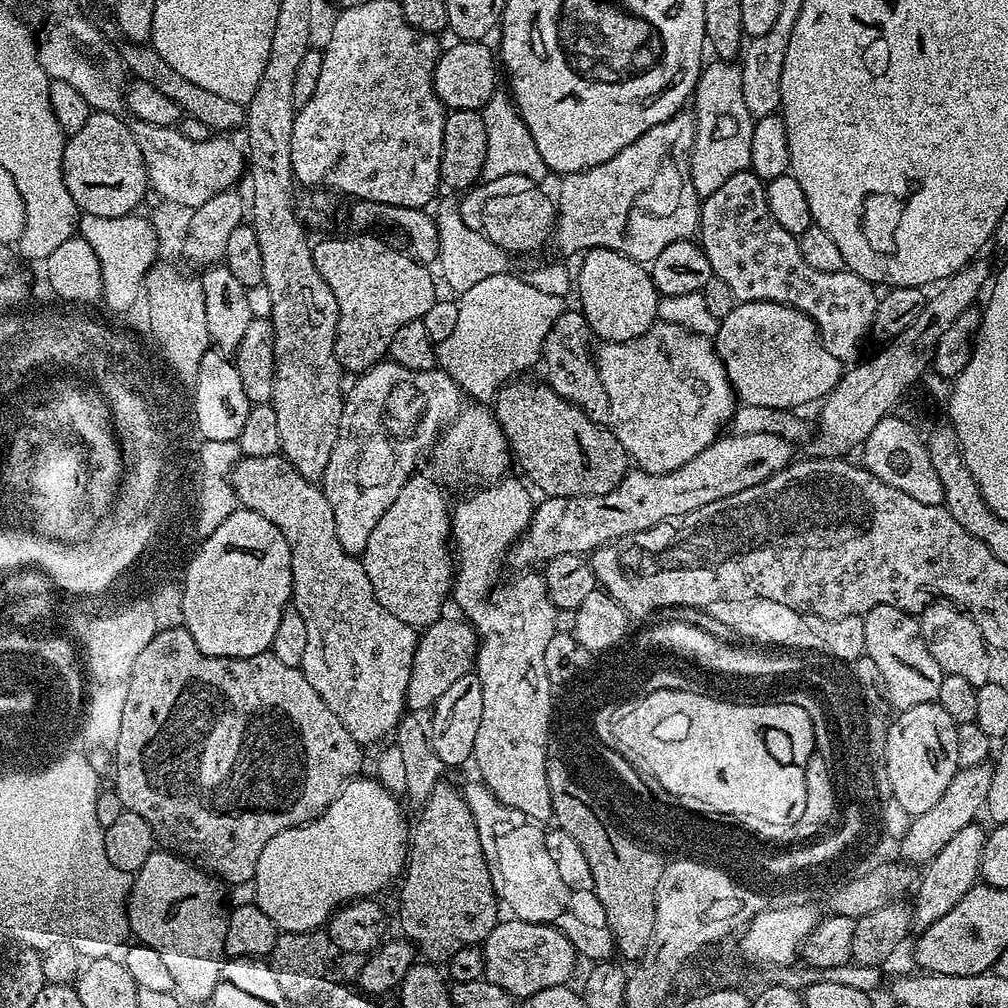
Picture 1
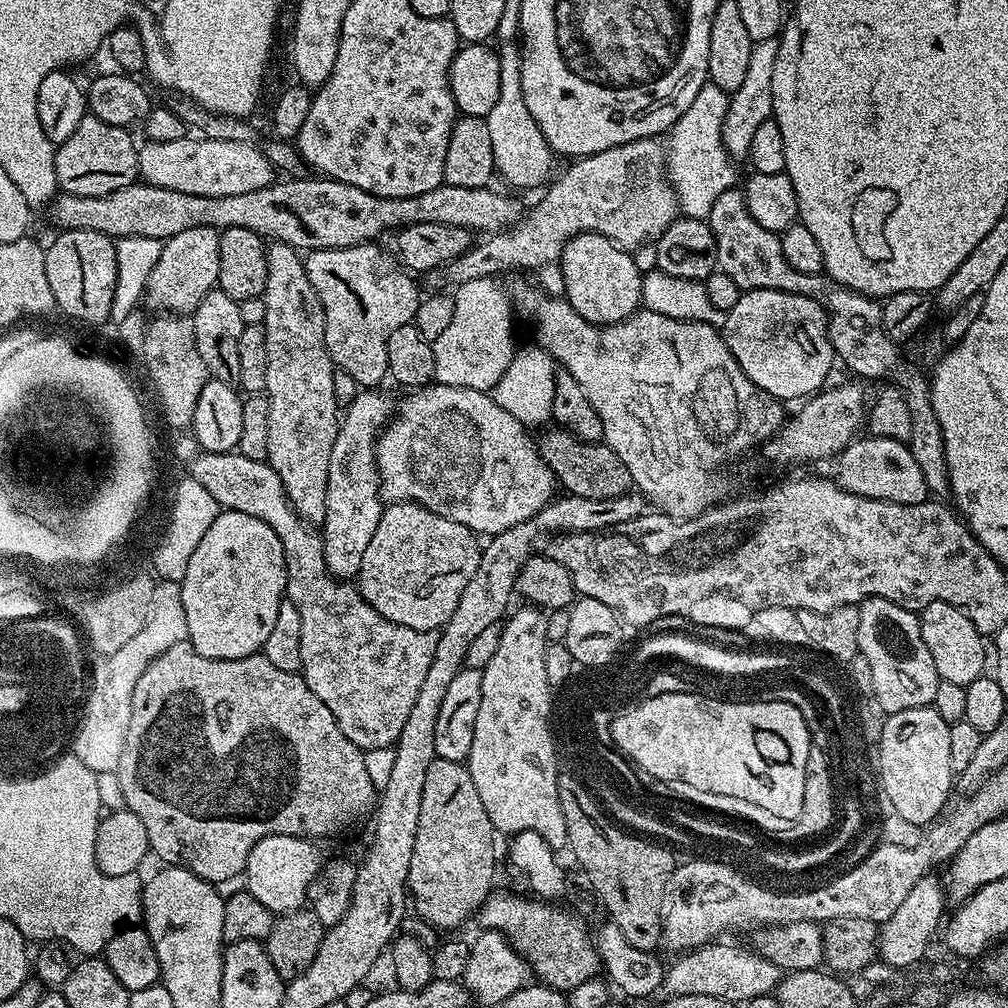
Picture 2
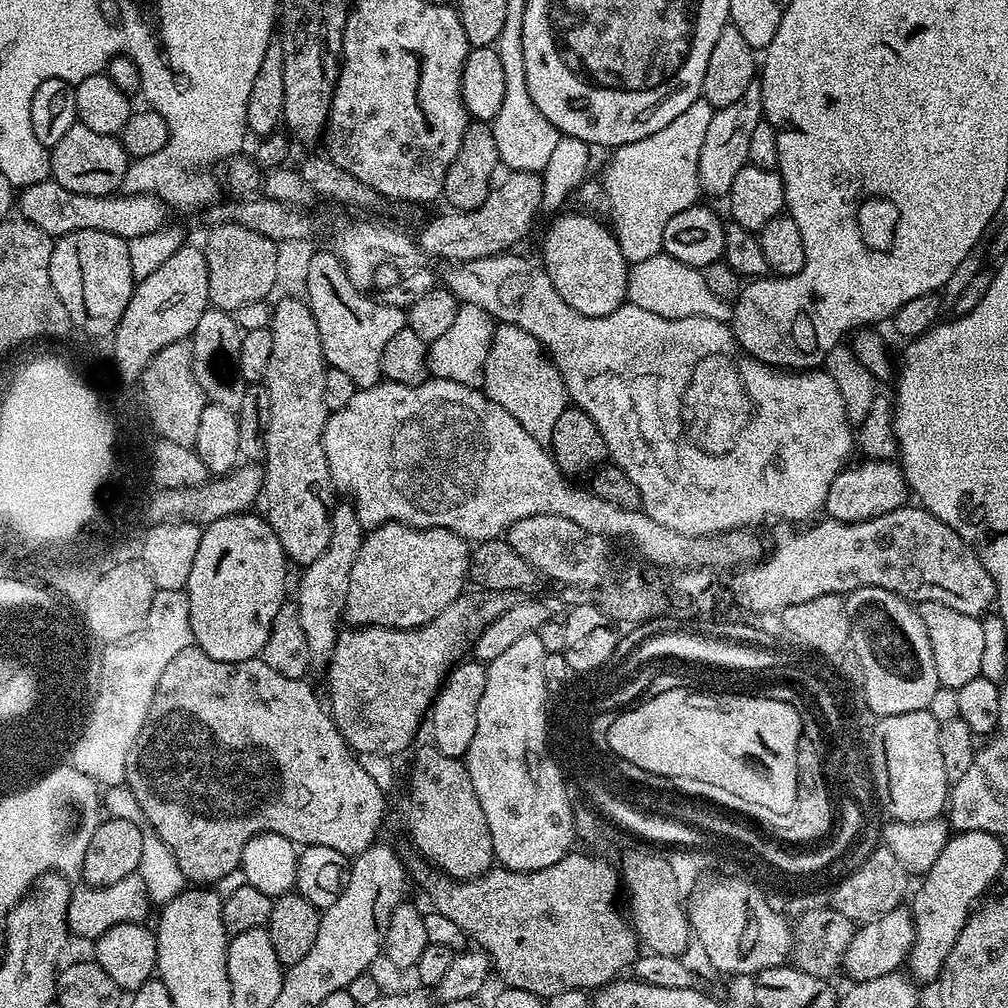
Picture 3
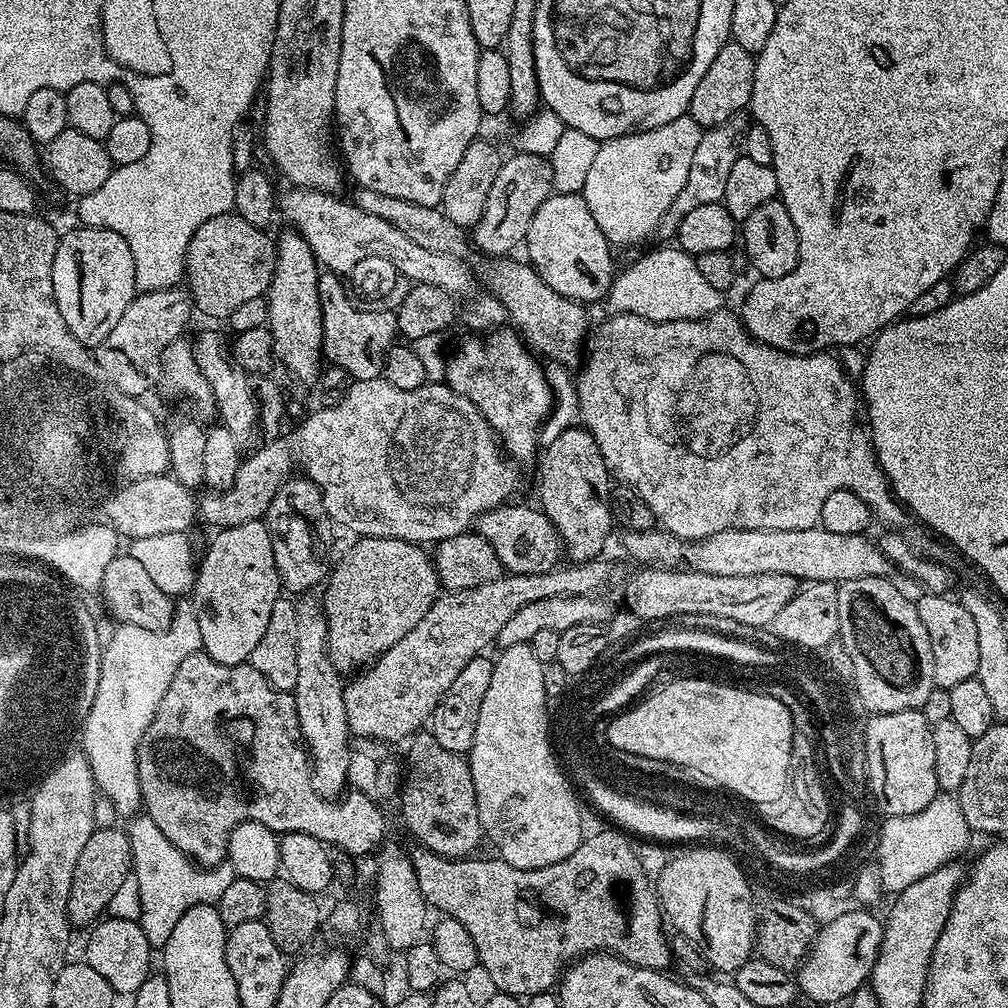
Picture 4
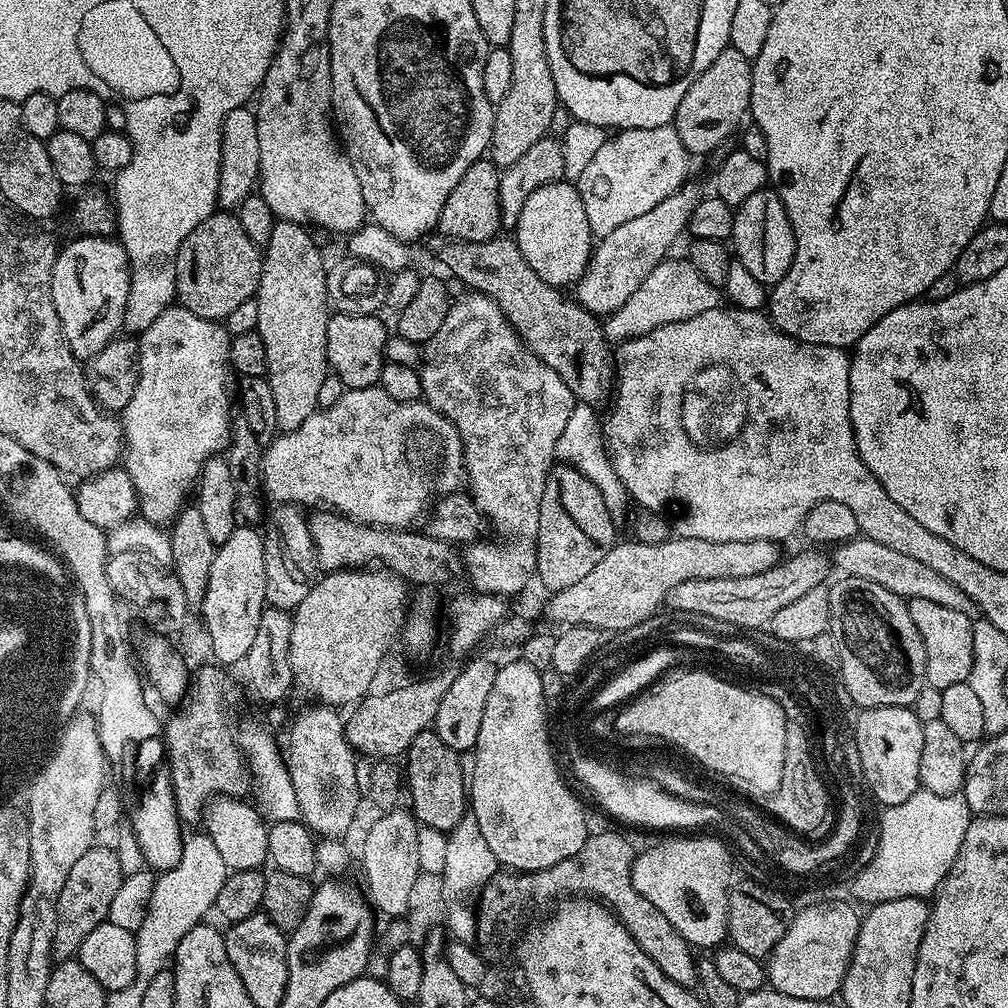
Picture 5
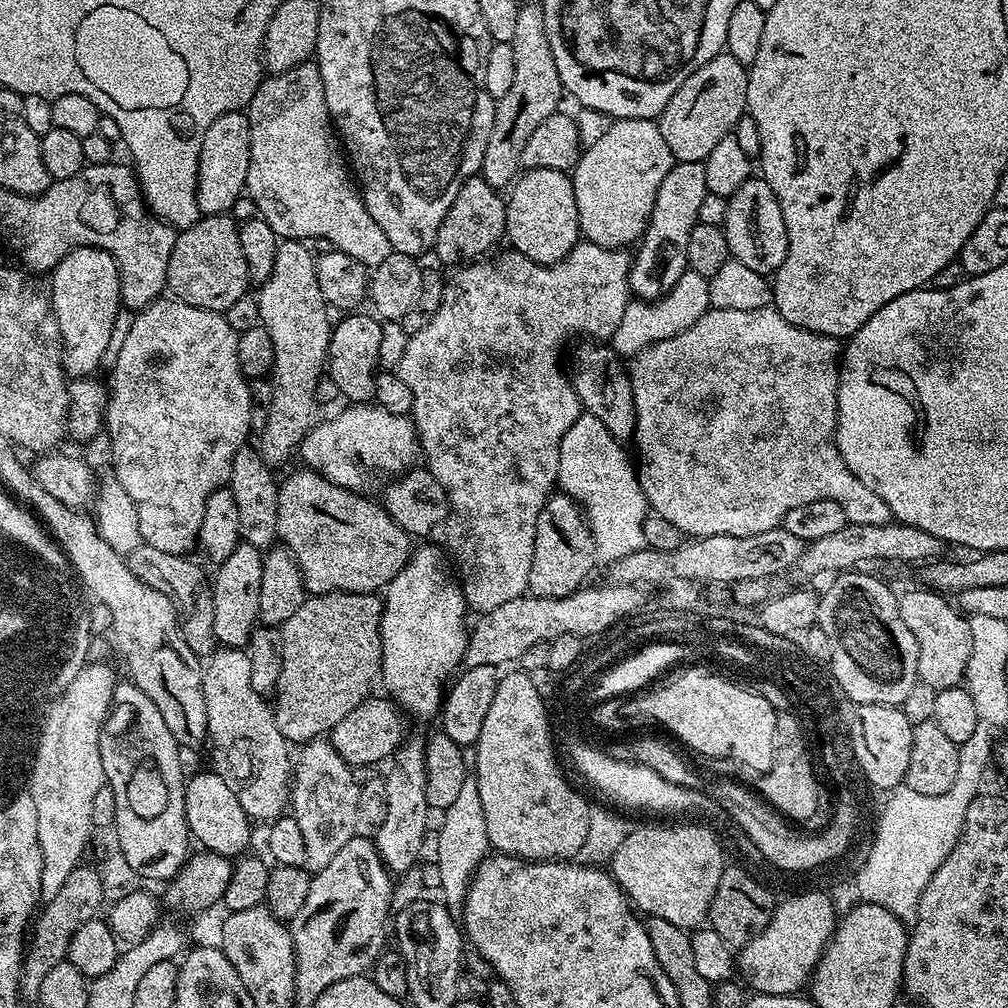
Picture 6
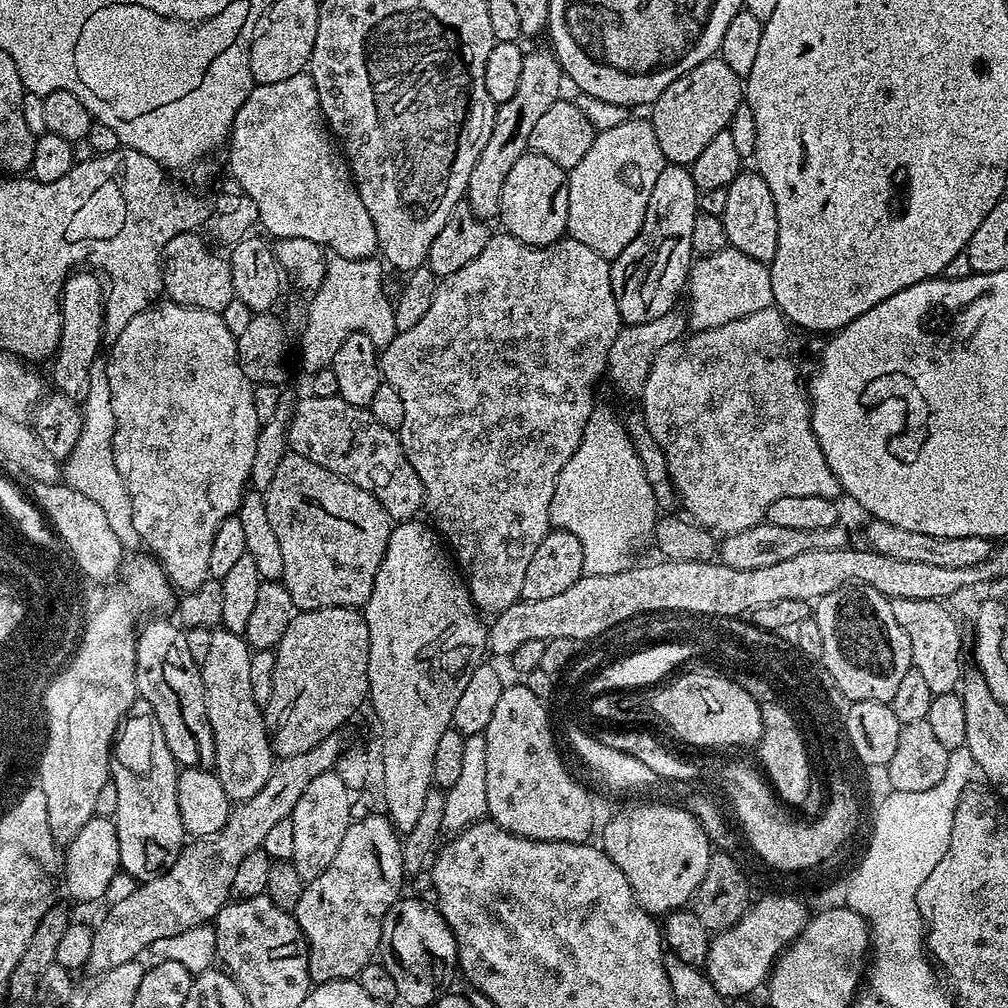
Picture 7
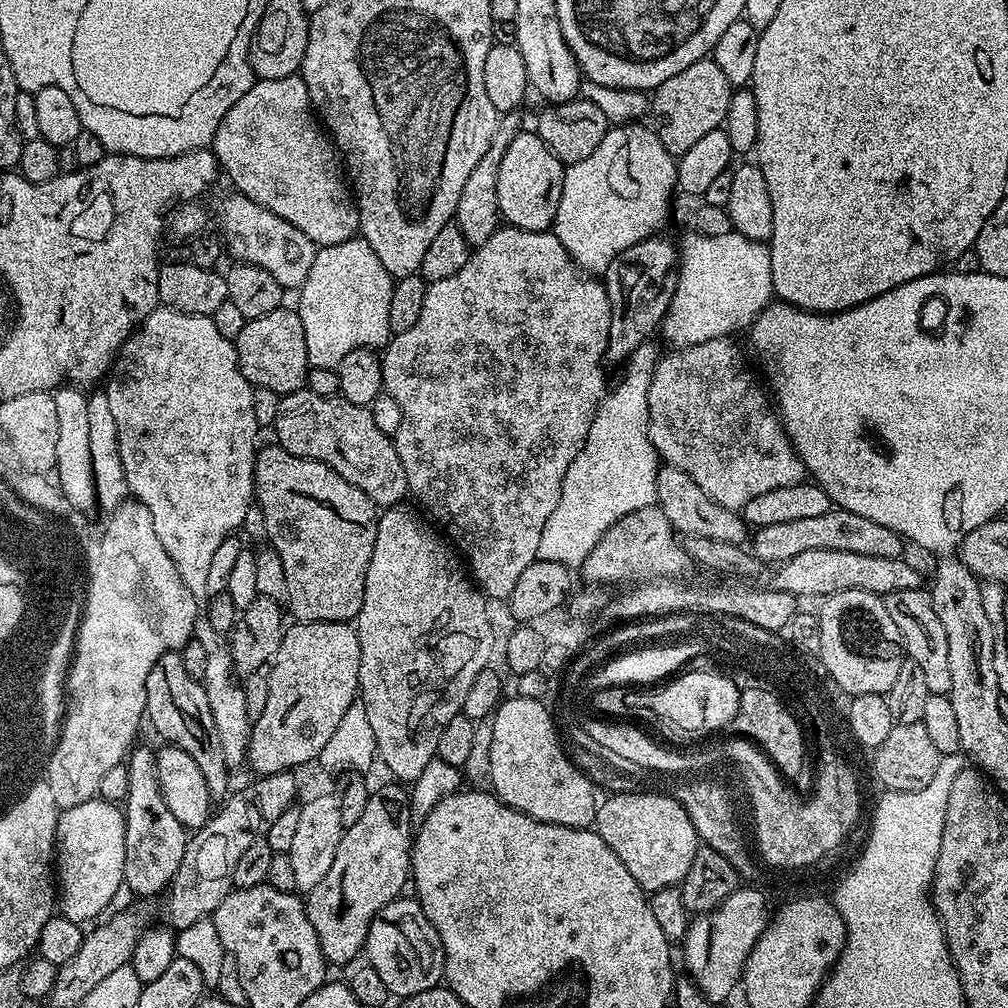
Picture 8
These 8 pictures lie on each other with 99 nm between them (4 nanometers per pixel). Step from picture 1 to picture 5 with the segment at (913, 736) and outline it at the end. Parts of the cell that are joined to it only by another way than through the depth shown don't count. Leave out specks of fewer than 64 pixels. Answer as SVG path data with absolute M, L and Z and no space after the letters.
M911 707L865 708L859 713L858 733L864 765L874 773L885 801L895 803L909 793L921 791L919 767L922 766L924 725Z

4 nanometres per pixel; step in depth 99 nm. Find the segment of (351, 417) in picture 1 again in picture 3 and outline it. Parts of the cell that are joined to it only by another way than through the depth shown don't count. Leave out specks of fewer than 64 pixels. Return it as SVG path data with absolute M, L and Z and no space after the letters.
M344 502L331 509L332 529L330 542L322 554L318 554L315 562L307 565L300 576L300 585L296 588L294 603L298 610L298 622L302 624L302 634L306 636L308 659L313 665L327 665L328 655L336 645L336 637L341 629L344 616L346 590L350 584L350 566L354 566L354 558L358 558L360 547L366 532L360 519L356 517L356 509L351 503Z

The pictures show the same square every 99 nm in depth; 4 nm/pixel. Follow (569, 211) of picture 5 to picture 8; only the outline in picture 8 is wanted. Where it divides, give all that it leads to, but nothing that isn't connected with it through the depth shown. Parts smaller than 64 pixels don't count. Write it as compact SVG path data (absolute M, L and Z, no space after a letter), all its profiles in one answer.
M522 130L506 146L502 166L498 166L498 206L501 217L511 227L547 232L556 223L558 206L562 202L562 182L565 165L548 149L546 142L534 130Z

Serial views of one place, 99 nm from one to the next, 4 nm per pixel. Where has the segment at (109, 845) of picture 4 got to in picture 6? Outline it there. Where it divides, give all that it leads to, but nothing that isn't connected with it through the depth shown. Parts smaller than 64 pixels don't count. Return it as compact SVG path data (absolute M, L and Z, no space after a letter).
M87 866L75 868L70 874L70 878L66 878L62 890L58 890L58 894L54 894L54 898L46 901L43 905L44 910L42 908L35 917L34 929L31 931L20 970L20 996L23 1001L26 999L35 1003L39 999L42 978L46 978L50 966L58 966L58 962L68 958L70 938L74 938L74 934L77 933L78 926L82 926L82 922L93 919L99 913L96 911L99 910L100 904L104 903L102 878L99 871L95 867L87 868Z

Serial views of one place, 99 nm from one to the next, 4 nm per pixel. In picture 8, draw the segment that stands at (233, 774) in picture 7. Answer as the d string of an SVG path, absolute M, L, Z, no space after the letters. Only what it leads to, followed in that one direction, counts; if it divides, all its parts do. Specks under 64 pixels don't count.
M206 616L197 617L193 639L201 643L206 651L206 672L203 674L203 686L206 690L207 702L210 703L211 714L218 726L218 736L222 743L222 754L230 770L236 770L247 759L249 736L252 733L252 721L246 710L245 692L236 679L235 664L229 648L229 637L210 625Z

